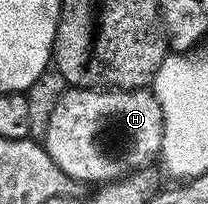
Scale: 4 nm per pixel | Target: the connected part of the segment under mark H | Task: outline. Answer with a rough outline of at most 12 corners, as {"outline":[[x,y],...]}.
{"outline":[[69,88],[42,144],[81,184],[151,167],[151,89]]}

